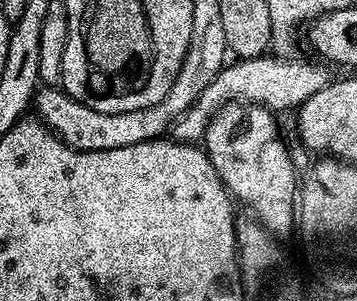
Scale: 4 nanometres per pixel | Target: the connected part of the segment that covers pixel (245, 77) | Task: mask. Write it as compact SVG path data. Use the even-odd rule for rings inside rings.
M265 53L253 59L229 62L218 73L218 77L214 77L214 81L210 81L210 85L202 89L198 101L194 101L194 105L190 105L190 109L186 109L186 113L182 113L182 117L178 117L172 124L171 138L177 141L203 140L206 121L228 103L259 103L273 113L281 113L280 111L288 111L291 107L292 110L298 109L310 97L314 97L314 93L326 89L330 74L328 75L329 68L323 62L310 63L306 59L288 58L292 57L277 57L275 54Z

